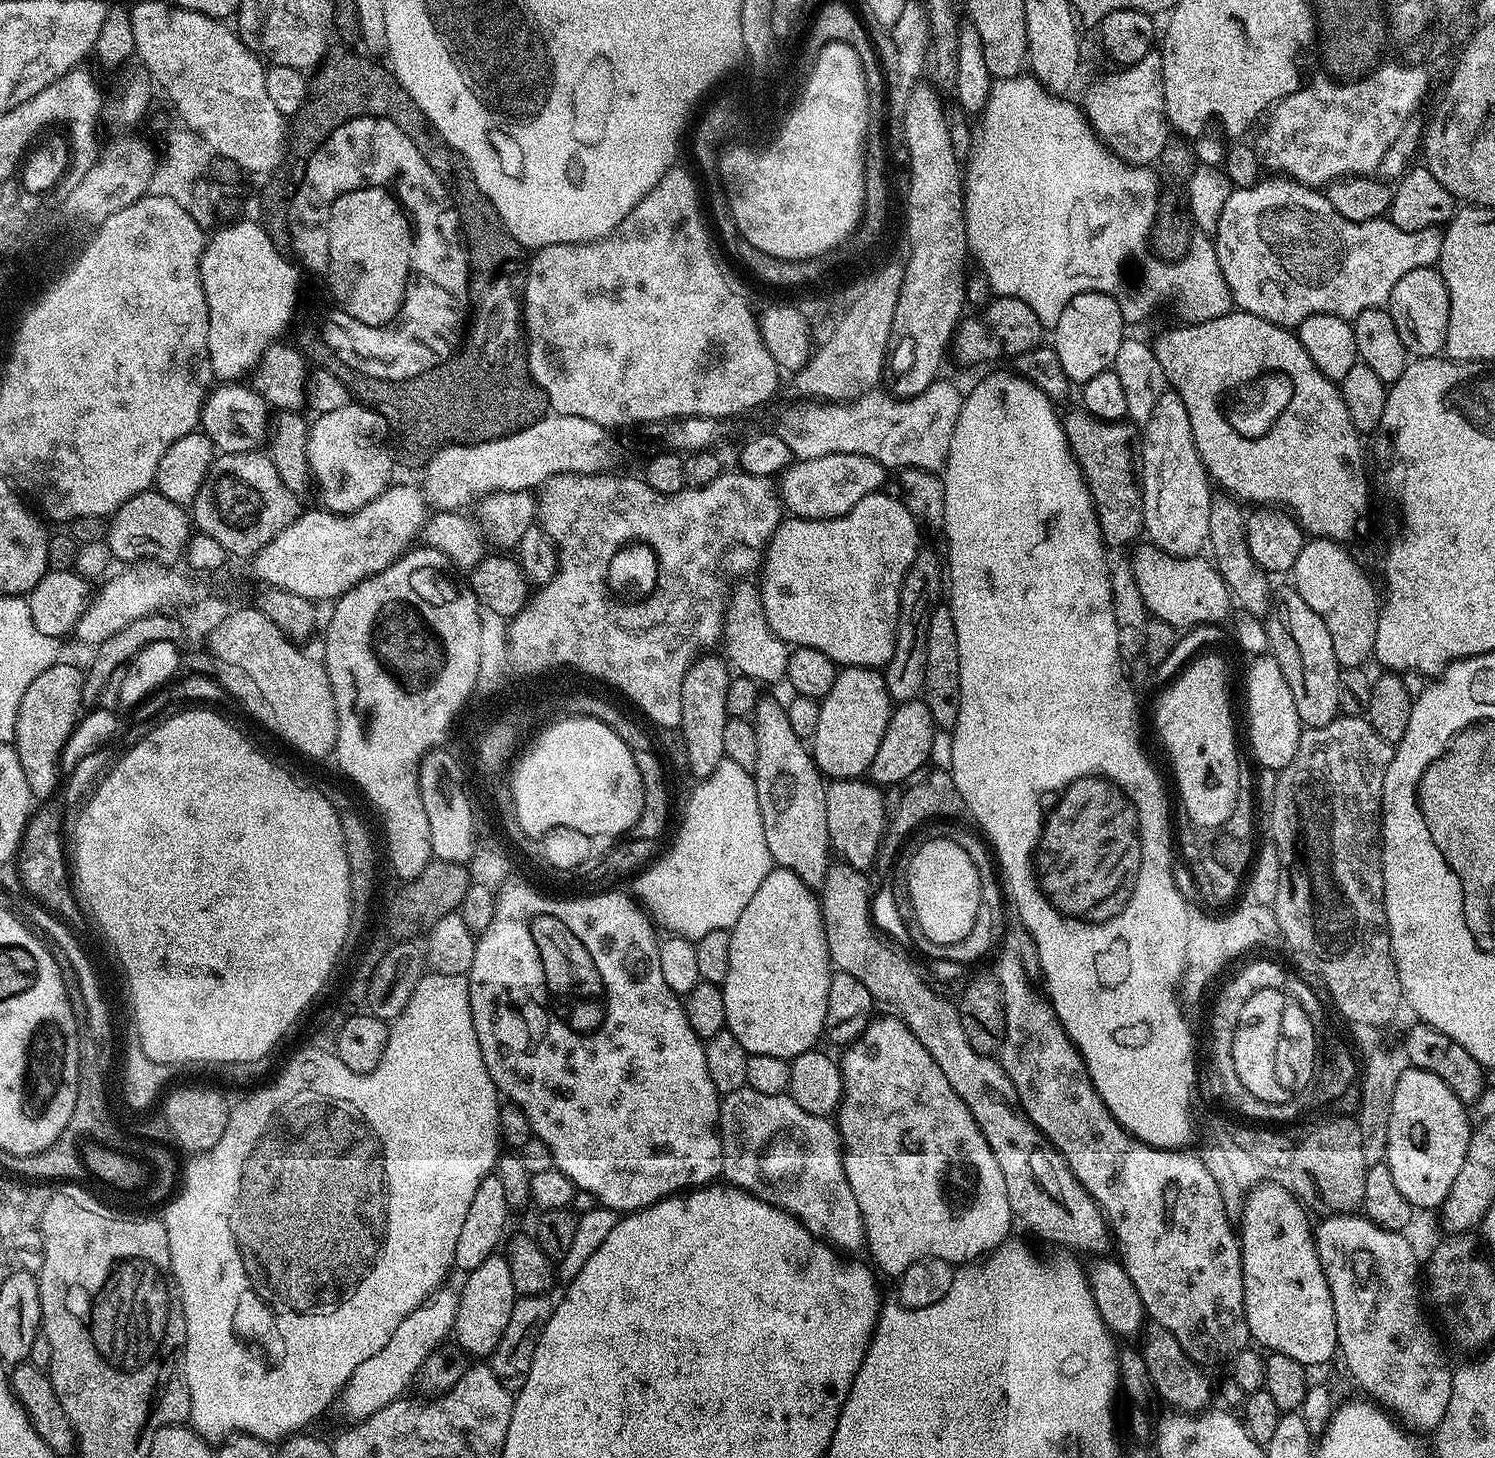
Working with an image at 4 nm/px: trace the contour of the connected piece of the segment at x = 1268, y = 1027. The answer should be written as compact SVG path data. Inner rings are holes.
M1281 989L1258 990L1242 1006L1242 1015L1238 1017L1238 1026L1234 1030L1232 1057L1234 1070L1238 1070L1238 1078L1242 1078L1242 1086L1254 1094L1254 1098L1262 1098L1262 1102L1286 1102L1290 1098L1289 1089L1280 1085L1278 1074L1275 1073L1278 1042L1285 1035L1284 1002L1286 996Z

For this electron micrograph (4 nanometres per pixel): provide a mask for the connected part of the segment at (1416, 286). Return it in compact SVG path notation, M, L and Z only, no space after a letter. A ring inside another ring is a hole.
M1419 268L1398 278L1386 307L1390 318L1394 318L1398 338L1402 338L1402 346L1406 346L1409 357L1440 356L1444 352L1446 330L1450 326L1450 294L1439 270Z

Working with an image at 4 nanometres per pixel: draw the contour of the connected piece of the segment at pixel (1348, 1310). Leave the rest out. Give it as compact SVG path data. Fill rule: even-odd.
M1328 1214L1323 1217L1324 1220L1314 1228L1316 1237L1316 1253L1320 1259L1320 1265L1324 1271L1326 1282L1330 1286L1330 1294L1334 1302L1334 1318L1336 1319L1336 1329L1338 1330L1339 1355L1344 1355L1344 1360L1348 1363L1348 1372L1354 1379L1360 1383L1361 1393L1367 1394L1375 1401L1381 1402L1385 1407L1392 1406L1409 1425L1414 1424L1418 1428L1439 1427L1441 1420L1446 1414L1446 1406L1450 1406L1450 1390L1452 1389L1453 1365L1448 1365L1446 1357L1440 1353L1440 1340L1424 1325L1424 1312L1420 1309L1420 1292L1422 1296L1422 1268L1410 1248L1410 1242L1407 1241L1403 1232L1391 1232L1385 1228L1380 1228L1373 1221L1363 1214Z

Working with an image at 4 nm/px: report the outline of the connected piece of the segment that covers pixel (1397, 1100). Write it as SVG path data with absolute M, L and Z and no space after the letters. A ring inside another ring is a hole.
M1409 1066L1398 1080L1394 1089L1393 1110L1386 1122L1388 1128L1386 1163L1390 1174L1394 1174L1394 1186L1402 1190L1402 1198L1406 1198L1406 1202L1410 1202L1413 1209L1439 1209L1450 1194L1454 1178L1466 1161L1467 1147L1470 1146L1474 1129L1473 1122L1468 1121L1468 1112L1469 1109L1456 1097L1454 1090L1450 1090L1450 1086L1442 1082L1442 1078L1426 1070Z

